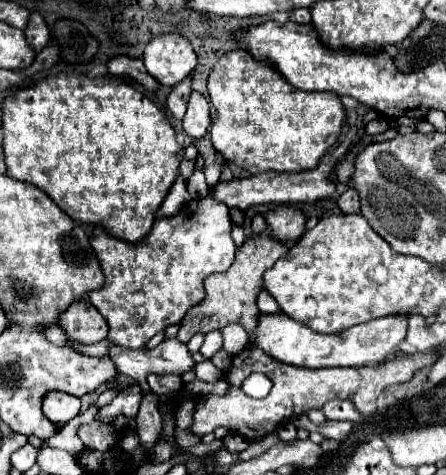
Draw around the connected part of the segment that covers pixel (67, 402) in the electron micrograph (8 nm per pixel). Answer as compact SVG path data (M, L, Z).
M51 392L45 396L43 402L45 416L57 424L67 424L69 420L73 420L79 414L79 408L81 408L79 398L69 396L65 392Z

